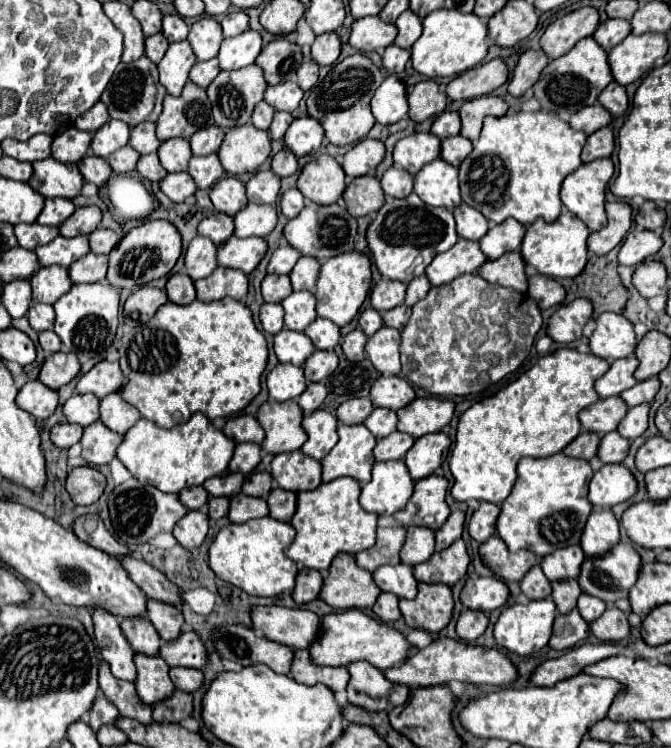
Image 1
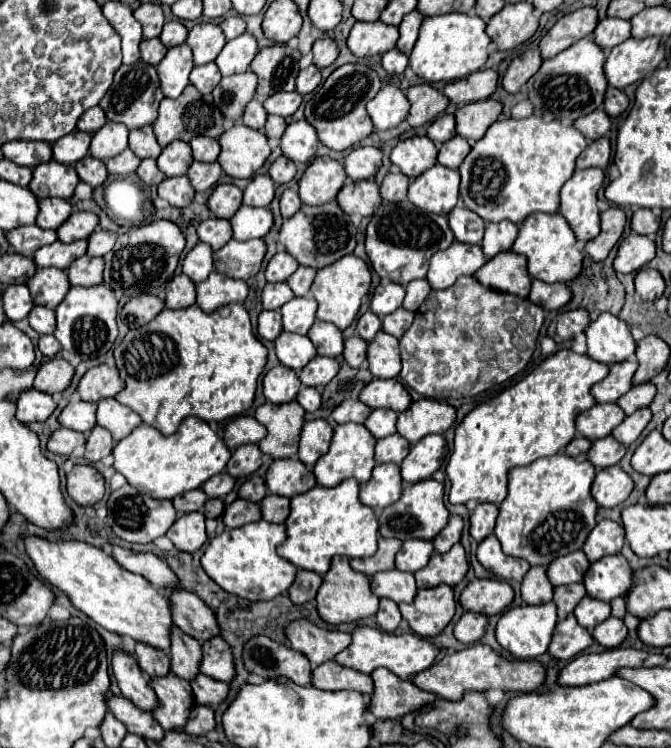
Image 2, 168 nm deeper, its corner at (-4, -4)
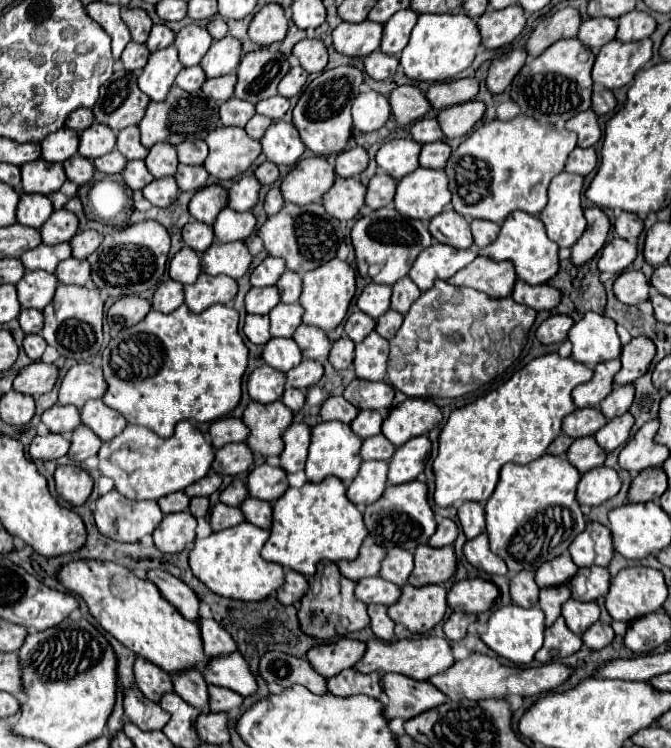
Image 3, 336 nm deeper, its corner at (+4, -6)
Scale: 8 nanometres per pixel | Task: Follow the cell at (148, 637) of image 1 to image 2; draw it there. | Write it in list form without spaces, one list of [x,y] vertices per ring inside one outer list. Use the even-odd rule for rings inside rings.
[[[137,643],[135,655],[137,655],[137,663],[145,675],[163,677],[163,675],[171,673],[169,657],[163,655],[163,651],[159,651],[155,647],[147,647],[145,643]]]

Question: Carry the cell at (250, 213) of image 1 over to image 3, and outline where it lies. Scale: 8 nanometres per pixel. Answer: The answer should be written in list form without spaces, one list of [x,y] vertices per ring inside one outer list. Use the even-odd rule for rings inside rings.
[[[225,207],[217,221],[213,223],[215,237],[221,243],[231,243],[231,241],[245,241],[253,229],[255,229],[255,215],[251,211],[239,213],[233,211],[231,207]]]

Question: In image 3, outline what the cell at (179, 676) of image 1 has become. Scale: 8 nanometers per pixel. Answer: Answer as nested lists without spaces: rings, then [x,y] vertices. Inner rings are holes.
[[[209,685],[209,709],[211,711],[229,711],[233,707],[239,707],[243,697],[231,689]]]

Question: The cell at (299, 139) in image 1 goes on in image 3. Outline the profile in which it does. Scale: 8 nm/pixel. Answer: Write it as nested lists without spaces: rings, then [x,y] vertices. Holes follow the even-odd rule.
[[[285,121],[271,123],[261,139],[261,145],[267,161],[273,161],[277,165],[293,165],[305,151],[305,145],[295,125]]]

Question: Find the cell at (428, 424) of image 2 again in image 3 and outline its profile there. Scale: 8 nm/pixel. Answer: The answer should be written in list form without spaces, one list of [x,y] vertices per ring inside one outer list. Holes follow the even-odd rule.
[[[407,399],[393,407],[383,421],[383,435],[395,445],[425,435],[443,421],[441,409],[429,399]]]

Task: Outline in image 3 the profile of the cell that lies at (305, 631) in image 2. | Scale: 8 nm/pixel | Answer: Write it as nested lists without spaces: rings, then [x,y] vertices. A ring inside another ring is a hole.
[[[345,637],[335,643],[313,645],[307,651],[305,659],[323,677],[333,677],[335,673],[353,667],[355,661],[359,661],[359,657],[363,655],[363,649],[365,649],[365,643]]]

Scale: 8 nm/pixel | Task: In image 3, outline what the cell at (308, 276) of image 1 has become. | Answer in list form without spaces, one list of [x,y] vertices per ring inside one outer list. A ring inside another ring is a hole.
[[[285,271],[281,275],[281,279],[277,281],[277,289],[281,293],[283,303],[297,303],[301,289],[303,289],[303,279],[295,271]]]

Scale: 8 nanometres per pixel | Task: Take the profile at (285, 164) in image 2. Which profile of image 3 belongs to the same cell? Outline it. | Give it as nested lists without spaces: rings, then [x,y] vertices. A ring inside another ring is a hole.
[[[265,161],[263,165],[259,165],[255,169],[255,175],[257,175],[257,179],[259,179],[261,185],[273,185],[279,179],[279,169],[277,169],[275,163]]]

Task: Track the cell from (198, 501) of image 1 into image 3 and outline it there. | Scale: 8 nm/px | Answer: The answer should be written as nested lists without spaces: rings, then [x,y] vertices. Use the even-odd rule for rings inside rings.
[[[179,491],[179,493],[171,493],[167,497],[161,497],[157,503],[163,513],[177,513],[177,511],[189,509],[191,497],[187,497],[187,493],[183,493],[183,491]]]

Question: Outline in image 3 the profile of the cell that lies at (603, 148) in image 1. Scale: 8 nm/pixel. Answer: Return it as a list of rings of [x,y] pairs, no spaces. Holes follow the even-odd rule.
[[[577,147],[573,149],[573,153],[569,155],[567,159],[567,165],[565,165],[565,171],[569,173],[577,173],[577,175],[587,175],[595,169],[597,165],[597,153],[595,153],[595,147]]]

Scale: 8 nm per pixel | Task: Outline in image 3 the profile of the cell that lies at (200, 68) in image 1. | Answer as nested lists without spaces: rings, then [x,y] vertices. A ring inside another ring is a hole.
[[[195,65],[195,67],[187,67],[187,69],[183,69],[183,71],[179,73],[179,77],[177,77],[175,83],[177,83],[181,89],[193,93],[193,91],[199,91],[201,85],[203,85],[205,81],[207,81],[205,71],[201,69],[201,65]]]

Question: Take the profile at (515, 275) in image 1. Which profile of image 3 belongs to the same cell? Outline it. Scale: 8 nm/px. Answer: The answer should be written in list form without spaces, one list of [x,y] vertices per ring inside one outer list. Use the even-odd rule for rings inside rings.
[[[479,255],[467,269],[455,273],[449,283],[457,287],[473,287],[489,297],[509,297],[517,283],[515,267],[511,261],[495,261]]]

